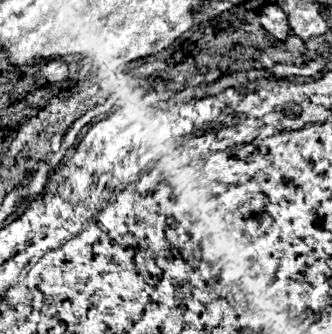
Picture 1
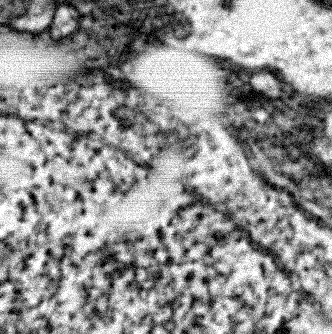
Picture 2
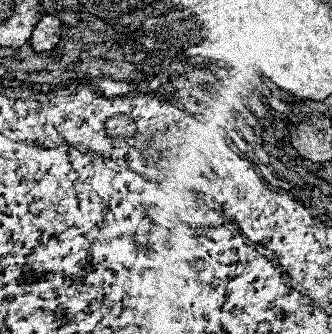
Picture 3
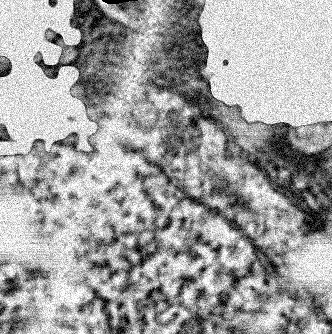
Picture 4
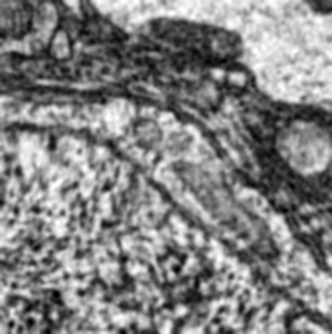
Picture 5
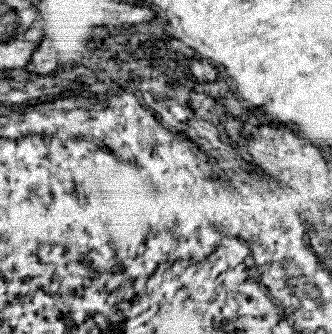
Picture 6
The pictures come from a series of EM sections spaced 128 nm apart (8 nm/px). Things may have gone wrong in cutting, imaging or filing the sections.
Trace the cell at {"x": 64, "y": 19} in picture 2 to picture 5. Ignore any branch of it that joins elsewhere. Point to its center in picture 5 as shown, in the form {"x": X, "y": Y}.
{"x": 60, "y": 49}

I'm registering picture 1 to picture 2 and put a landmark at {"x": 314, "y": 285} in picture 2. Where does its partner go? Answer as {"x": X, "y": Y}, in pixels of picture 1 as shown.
{"x": 10, "y": 276}

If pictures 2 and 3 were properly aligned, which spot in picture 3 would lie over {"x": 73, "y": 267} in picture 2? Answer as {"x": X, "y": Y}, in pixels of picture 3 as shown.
{"x": 83, "y": 277}

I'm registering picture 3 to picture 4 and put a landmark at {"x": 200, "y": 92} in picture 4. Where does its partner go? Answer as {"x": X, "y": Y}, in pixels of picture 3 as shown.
{"x": 185, "y": 98}

